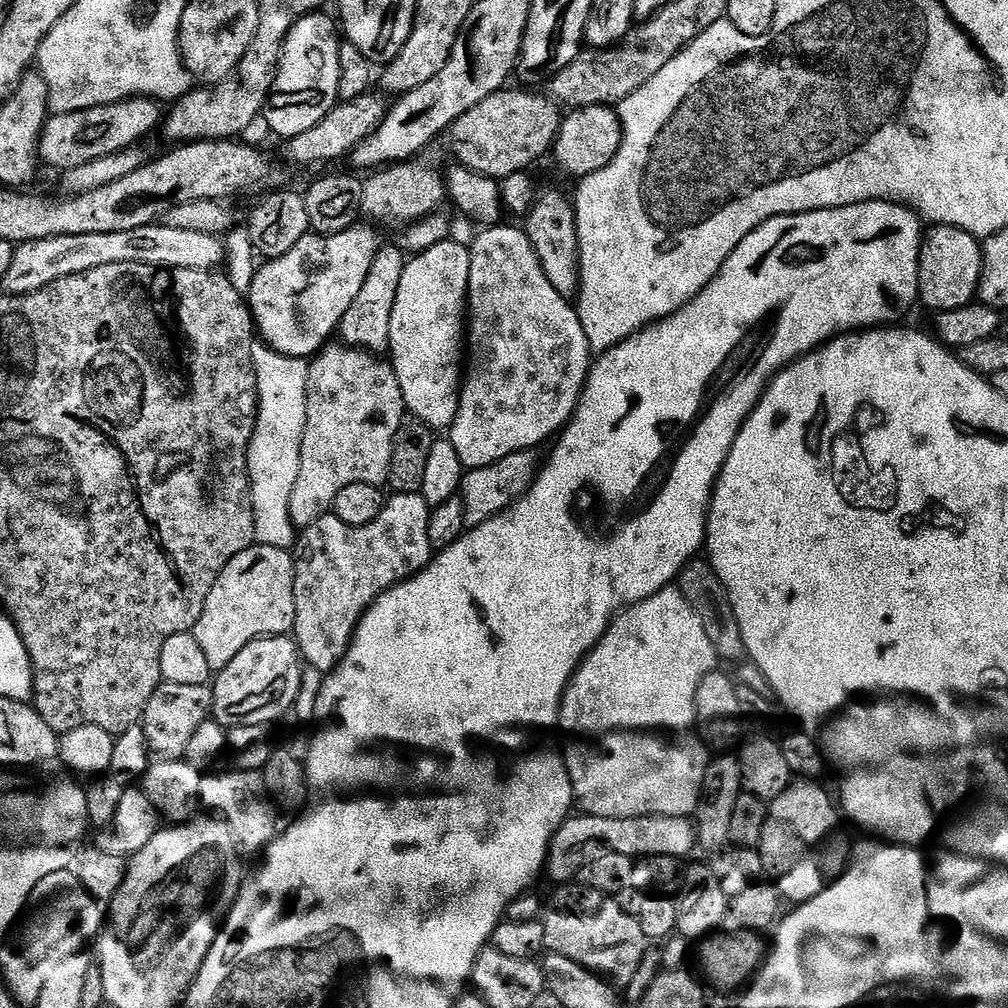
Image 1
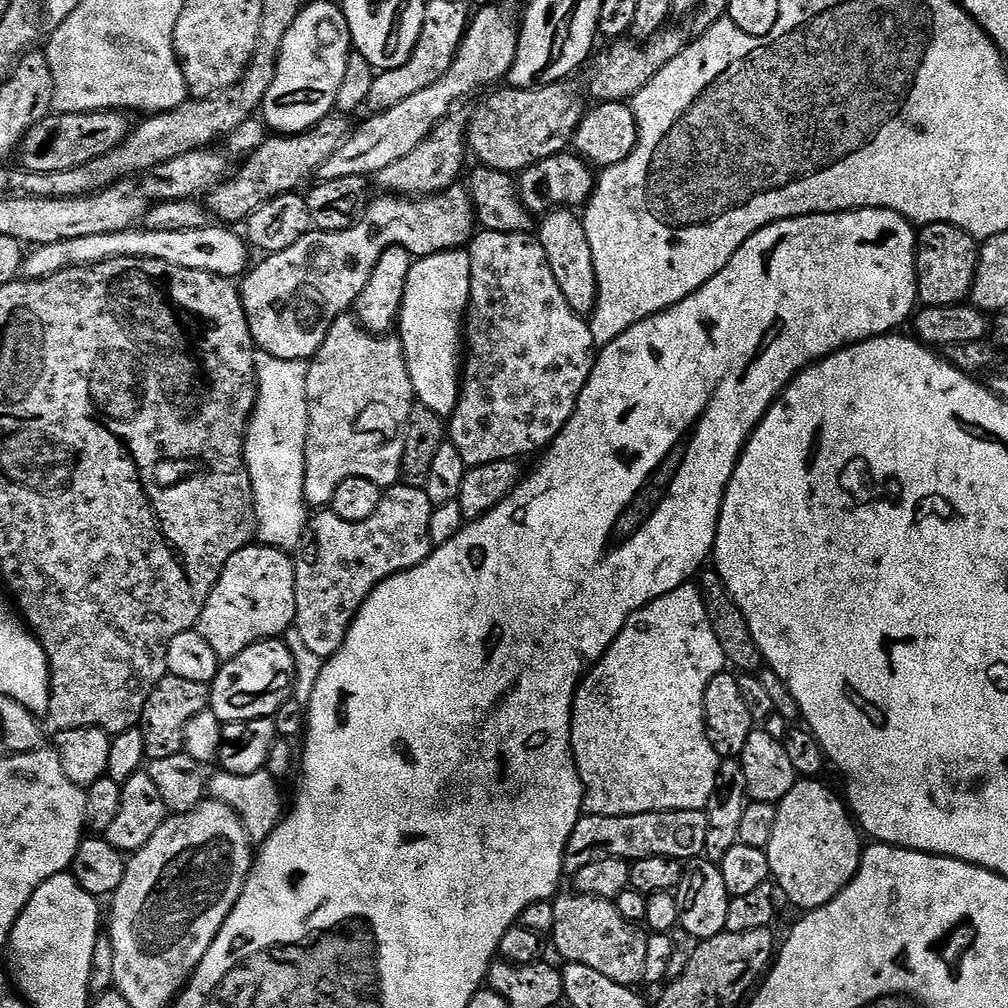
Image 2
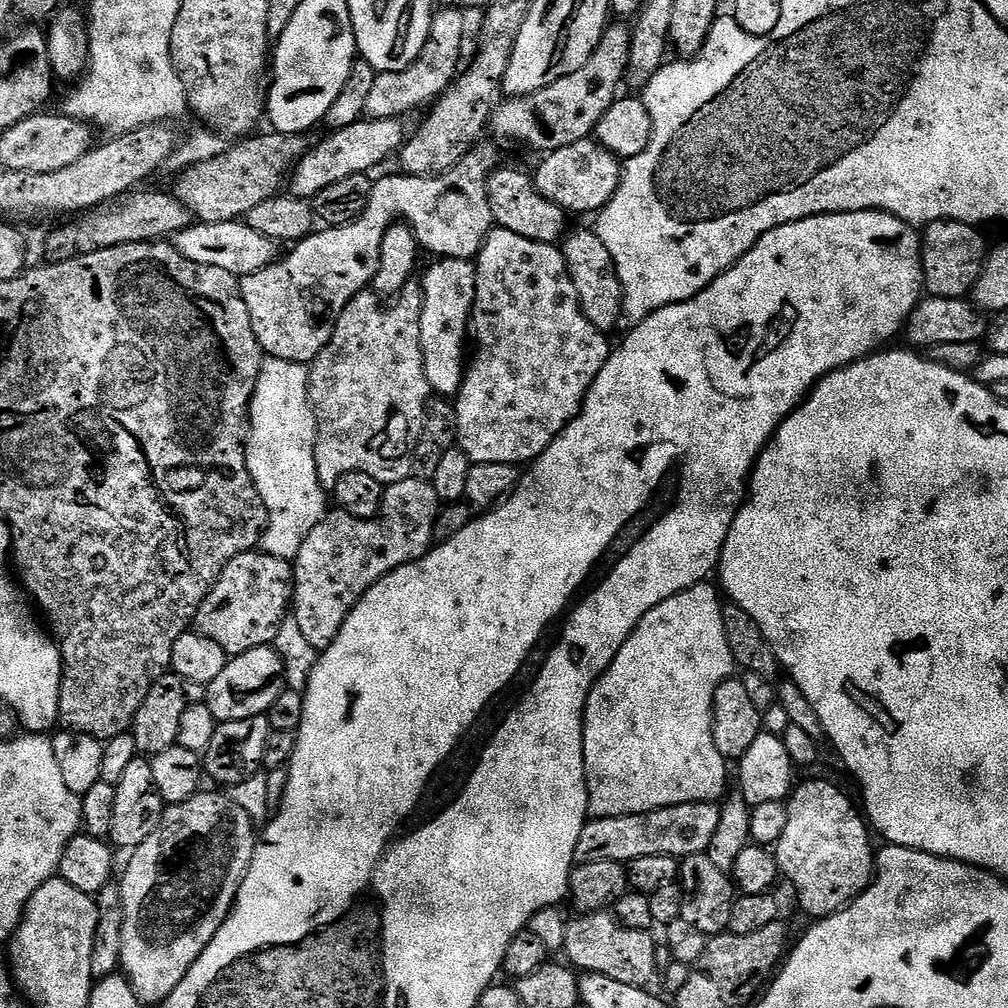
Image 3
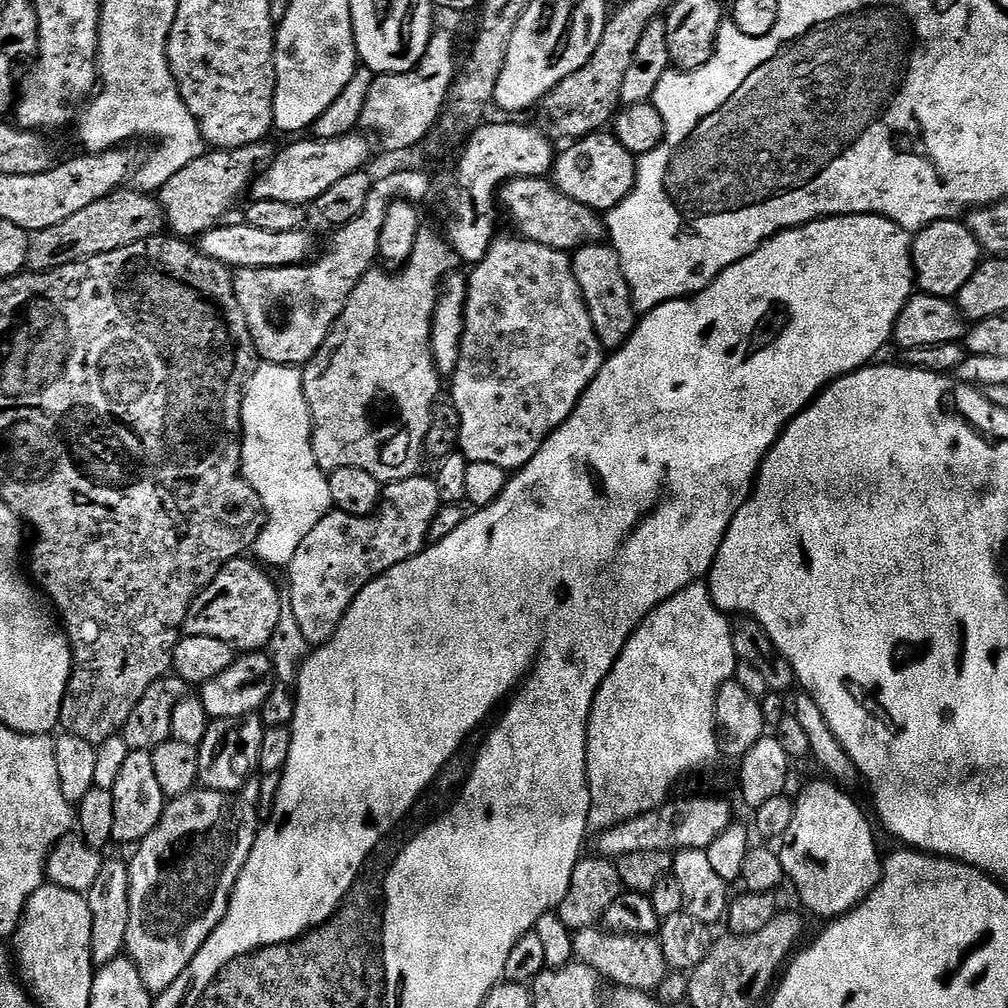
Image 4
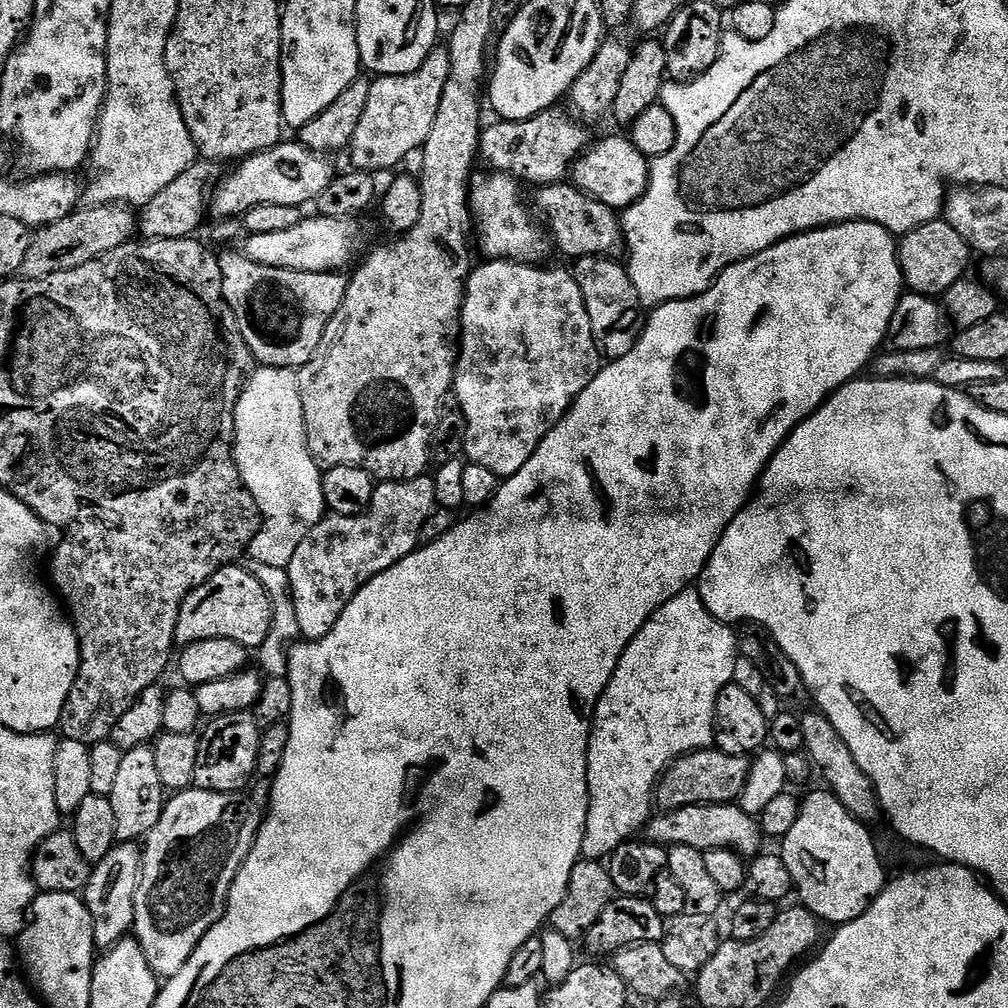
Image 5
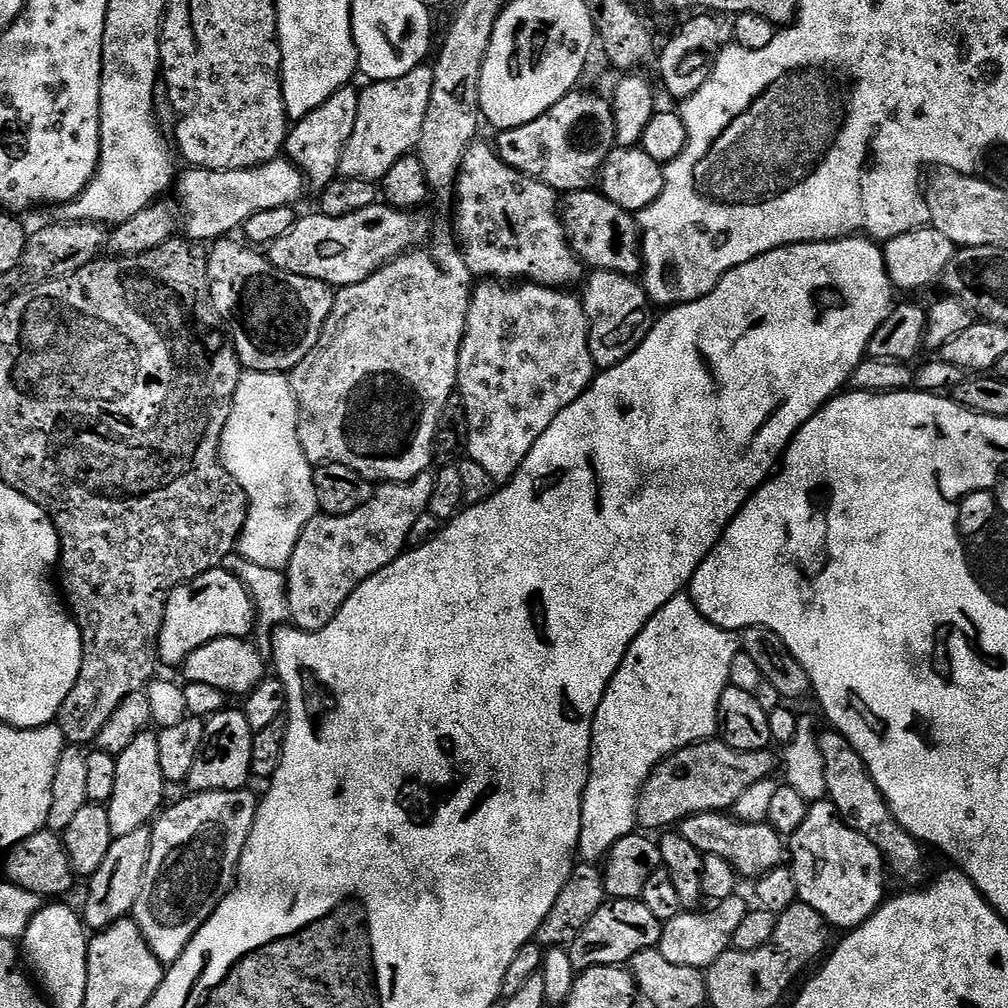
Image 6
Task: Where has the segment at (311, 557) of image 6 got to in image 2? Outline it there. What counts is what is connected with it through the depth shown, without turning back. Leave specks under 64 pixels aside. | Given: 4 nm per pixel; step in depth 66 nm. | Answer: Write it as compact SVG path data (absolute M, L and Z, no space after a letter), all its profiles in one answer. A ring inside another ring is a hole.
M403 482L392 485L384 492L378 510L362 522L346 522L330 510L320 510L309 519L296 561L296 622L295 630L302 634L306 646L320 657L333 656L346 642L346 634L356 620L356 613L368 600L368 595L386 578L416 568L432 555L430 518L433 505L423 488Z

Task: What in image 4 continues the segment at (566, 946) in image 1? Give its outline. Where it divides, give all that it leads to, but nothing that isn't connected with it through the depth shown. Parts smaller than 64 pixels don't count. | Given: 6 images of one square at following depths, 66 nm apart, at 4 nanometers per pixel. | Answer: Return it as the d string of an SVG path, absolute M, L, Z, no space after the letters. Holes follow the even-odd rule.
M599 927L584 928L583 930L581 930L581 932L575 933L575 935L573 935L572 954L573 957L575 957L577 961L579 961L579 963L593 968L593 970L597 972L598 975L601 976L601 978L603 978L605 981L613 980L611 983L615 985L615 987L632 988L635 992L647 992L649 994L655 993L659 984L668 976L670 971L666 962L666 958L663 957L663 946L661 944L661 941L657 939L656 936L626 936L623 934L609 934L607 931L601 930Z

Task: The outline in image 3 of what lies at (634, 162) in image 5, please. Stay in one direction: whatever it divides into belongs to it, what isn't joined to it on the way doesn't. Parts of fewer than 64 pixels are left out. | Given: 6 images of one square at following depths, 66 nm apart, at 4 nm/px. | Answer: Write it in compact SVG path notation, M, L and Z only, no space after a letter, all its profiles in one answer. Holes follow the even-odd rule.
M595 139L579 140L568 147L547 153L534 171L533 184L547 201L554 202L565 213L596 214L617 192L622 175L621 161L597 144Z

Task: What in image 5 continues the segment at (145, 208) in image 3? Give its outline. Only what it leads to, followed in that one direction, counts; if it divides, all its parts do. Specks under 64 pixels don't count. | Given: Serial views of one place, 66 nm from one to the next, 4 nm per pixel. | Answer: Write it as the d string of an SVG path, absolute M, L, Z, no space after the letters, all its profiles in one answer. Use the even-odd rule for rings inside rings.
M98 204L84 206L72 212L62 222L54 222L33 231L26 262L22 262L20 276L26 280L50 278L50 274L62 274L78 266L86 266L99 256L105 256L137 235L138 216L127 204Z

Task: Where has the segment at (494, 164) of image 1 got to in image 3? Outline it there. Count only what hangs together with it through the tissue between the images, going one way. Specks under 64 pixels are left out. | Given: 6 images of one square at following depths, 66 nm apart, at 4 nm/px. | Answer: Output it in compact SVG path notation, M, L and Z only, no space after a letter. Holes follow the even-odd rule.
M612 22L605 27L594 54L590 54L590 58L586 58L584 65L574 70L574 74L558 78L537 92L501 99L492 115L491 135L496 135L497 141L517 140L539 154L589 139L595 133L598 122L602 122L602 114L606 114L606 110L610 110L612 103L618 99L619 92L616 91L626 80L632 33L627 23L616 23L620 24Z

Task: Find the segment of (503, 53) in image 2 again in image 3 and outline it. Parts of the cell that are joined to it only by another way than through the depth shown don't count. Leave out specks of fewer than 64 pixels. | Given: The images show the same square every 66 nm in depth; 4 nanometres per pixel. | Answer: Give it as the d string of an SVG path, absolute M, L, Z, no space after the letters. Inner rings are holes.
M362 118L357 124L335 129L332 137L322 144L309 147L307 154L296 164L290 173L291 195L302 200L311 201L326 186L334 186L334 182L342 182L342 178L350 178L359 172L368 174L379 166L383 160L397 155L406 143L406 131L399 119L374 120Z

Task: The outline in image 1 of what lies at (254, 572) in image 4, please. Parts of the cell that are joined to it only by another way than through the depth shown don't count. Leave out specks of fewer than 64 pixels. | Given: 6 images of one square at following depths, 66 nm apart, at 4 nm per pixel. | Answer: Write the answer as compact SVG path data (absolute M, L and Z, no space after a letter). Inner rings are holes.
M259 542L251 548L242 550L242 554L234 554L230 562L218 574L214 586L210 590L210 598L206 598L206 606L202 610L202 618L198 618L194 634L198 644L206 653L213 670L224 668L234 662L235 656L242 654L250 642L261 640L264 636L282 636L291 633L296 626L296 558L287 548L266 546Z

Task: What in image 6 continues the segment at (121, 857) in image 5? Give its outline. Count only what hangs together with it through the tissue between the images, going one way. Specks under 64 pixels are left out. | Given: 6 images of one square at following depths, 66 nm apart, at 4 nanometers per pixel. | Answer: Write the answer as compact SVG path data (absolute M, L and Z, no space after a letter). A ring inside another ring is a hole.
M147 827L134 830L134 834L117 836L106 854L106 862L87 881L88 912L86 924L89 929L103 930L114 922L125 919L135 909L140 900L140 891L144 885L146 866L152 849L152 833Z

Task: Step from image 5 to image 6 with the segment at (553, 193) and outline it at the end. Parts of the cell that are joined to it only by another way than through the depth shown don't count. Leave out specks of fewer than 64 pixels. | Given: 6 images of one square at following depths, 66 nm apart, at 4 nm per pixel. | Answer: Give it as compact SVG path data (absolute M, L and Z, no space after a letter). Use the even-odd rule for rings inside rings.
M600 190L570 192L562 200L562 219L577 255L589 269L635 277L642 268L642 233L637 217Z

